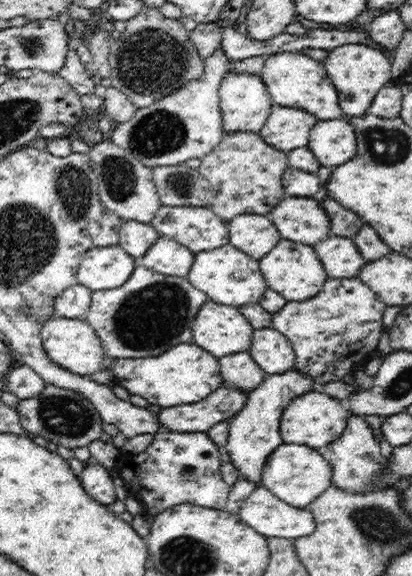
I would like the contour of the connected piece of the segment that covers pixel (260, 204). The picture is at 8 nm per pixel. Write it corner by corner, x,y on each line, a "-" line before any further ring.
260,132
226,133
222,142
208,155
201,157
200,162
197,170
208,180
212,191
209,207
225,222
243,214
269,215
274,206
286,197
283,174
290,166
287,153
266,144

